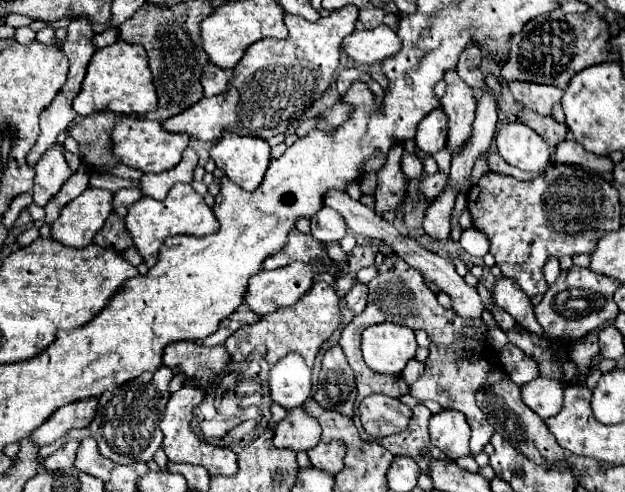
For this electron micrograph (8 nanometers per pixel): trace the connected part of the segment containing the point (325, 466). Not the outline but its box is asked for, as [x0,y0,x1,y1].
[308,442,344,476]

